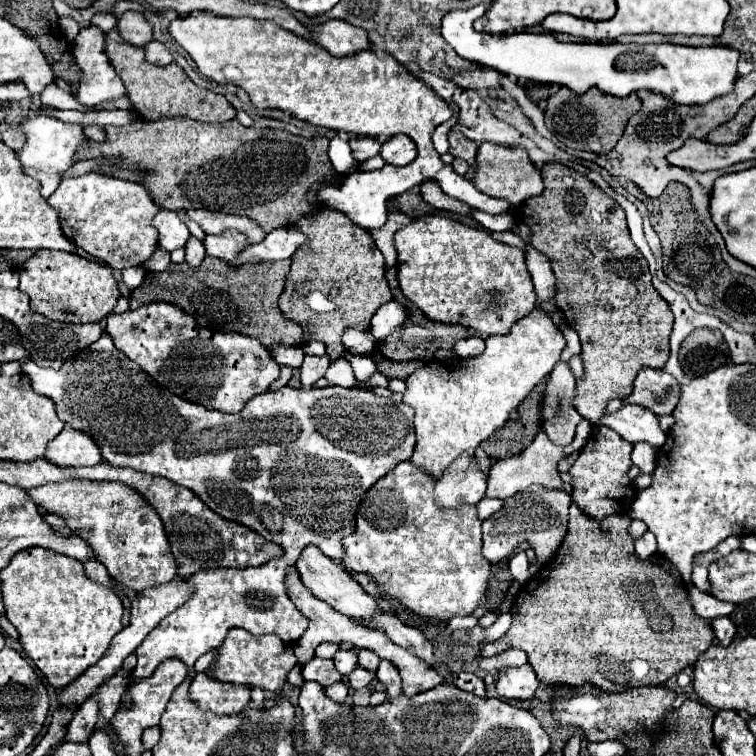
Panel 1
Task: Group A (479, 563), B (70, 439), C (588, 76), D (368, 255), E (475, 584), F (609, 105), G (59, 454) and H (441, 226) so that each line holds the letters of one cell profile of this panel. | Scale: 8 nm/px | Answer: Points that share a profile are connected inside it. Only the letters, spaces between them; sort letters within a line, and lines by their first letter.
A E
B G
C
D
F
H

